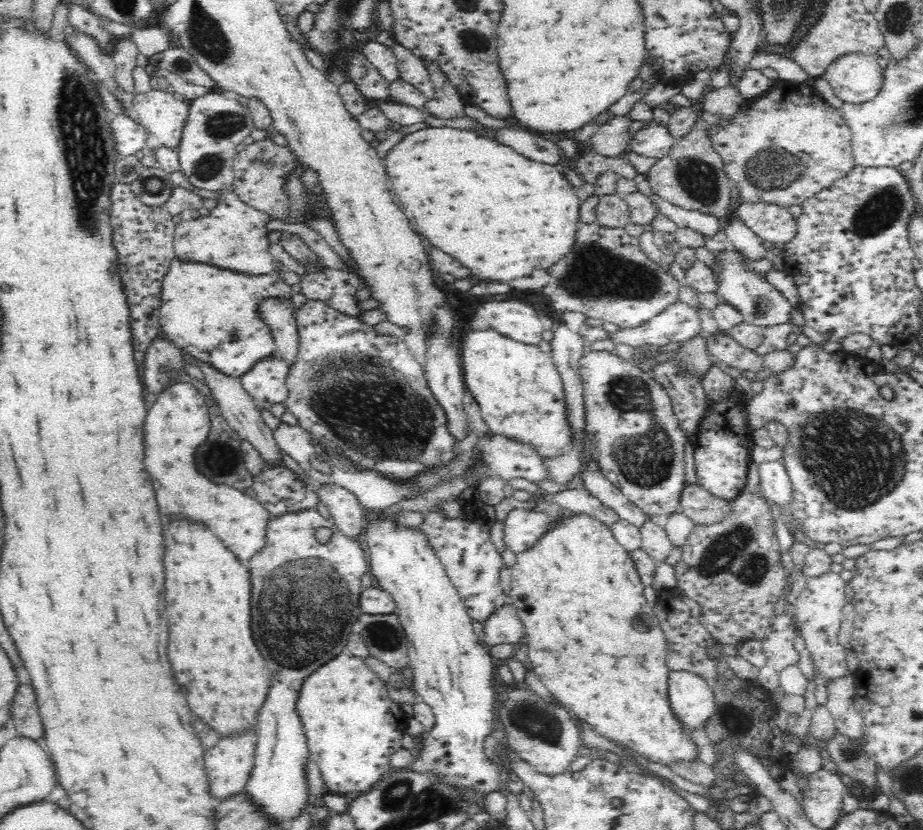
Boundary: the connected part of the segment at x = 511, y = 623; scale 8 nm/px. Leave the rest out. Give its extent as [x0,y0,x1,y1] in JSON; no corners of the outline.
[478,604,524,646]

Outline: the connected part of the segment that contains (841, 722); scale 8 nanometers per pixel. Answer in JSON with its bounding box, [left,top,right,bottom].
[824,675,864,744]

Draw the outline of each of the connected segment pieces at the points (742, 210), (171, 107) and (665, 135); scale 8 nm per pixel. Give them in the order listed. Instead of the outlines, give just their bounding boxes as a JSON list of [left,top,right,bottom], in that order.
[[736,203,798,248],[132,89,189,149],[628,120,675,160]]

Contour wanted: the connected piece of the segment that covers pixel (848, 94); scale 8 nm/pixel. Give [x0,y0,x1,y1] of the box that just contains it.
[822,52,883,102]

